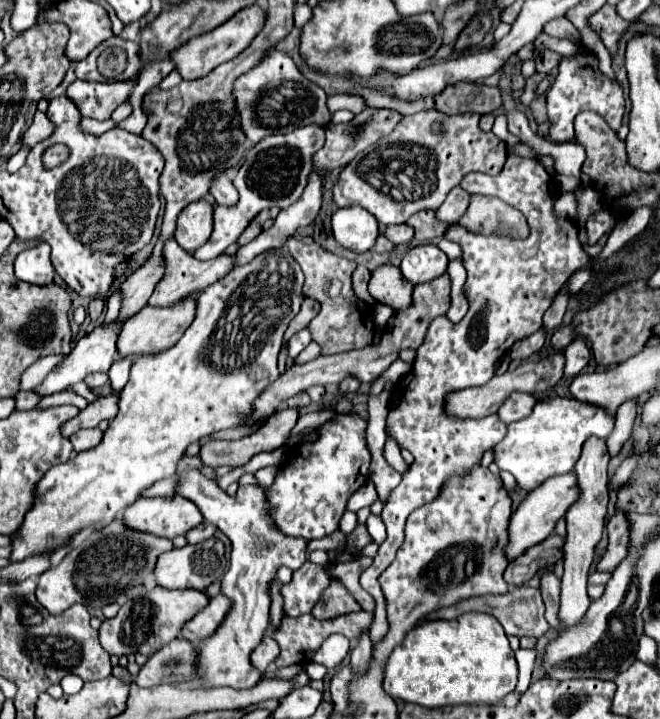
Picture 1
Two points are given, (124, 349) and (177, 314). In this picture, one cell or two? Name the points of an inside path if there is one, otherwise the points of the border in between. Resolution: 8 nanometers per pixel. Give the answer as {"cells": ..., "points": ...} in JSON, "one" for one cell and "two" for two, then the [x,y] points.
{"cells":"one","points":[[129,348]]}

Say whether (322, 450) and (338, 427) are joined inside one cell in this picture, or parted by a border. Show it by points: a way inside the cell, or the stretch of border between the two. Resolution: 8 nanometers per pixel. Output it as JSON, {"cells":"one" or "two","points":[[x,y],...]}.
{"cells":"one","points":[[328,435]]}

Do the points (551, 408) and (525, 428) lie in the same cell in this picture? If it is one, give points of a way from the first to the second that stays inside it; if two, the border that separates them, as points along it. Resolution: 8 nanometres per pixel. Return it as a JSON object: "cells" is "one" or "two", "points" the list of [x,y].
{"cells":"one","points":[[540,423]]}

